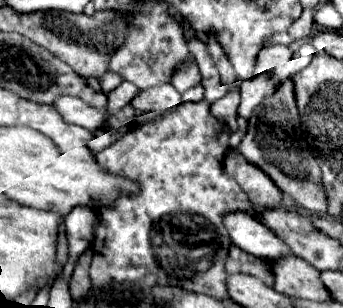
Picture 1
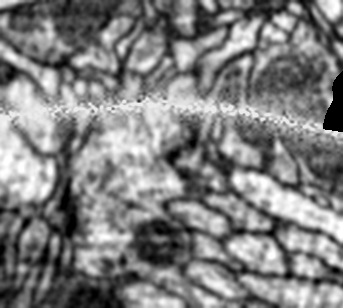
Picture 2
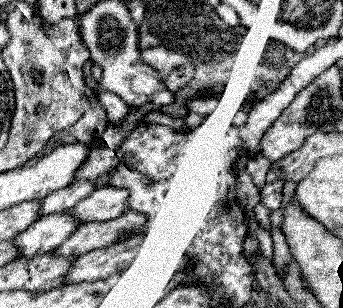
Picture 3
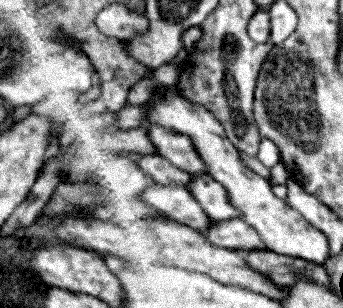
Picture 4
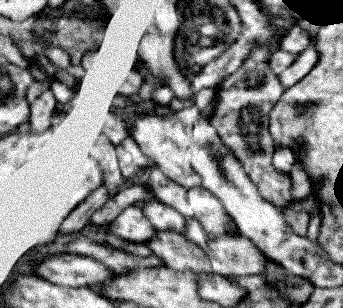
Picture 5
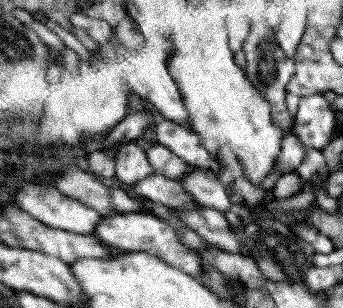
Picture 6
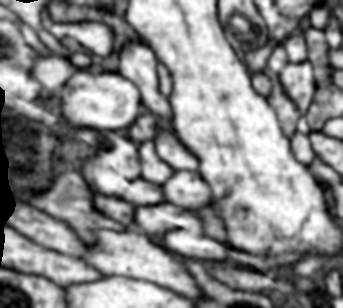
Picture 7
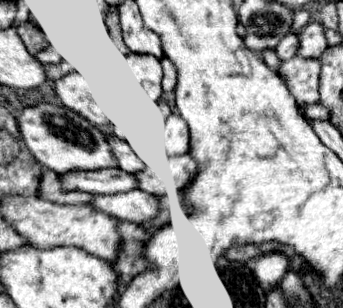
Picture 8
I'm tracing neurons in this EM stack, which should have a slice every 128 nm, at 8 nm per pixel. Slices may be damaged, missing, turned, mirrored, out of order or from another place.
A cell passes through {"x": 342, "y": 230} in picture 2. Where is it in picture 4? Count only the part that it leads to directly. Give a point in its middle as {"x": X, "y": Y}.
{"x": 172, "y": 147}

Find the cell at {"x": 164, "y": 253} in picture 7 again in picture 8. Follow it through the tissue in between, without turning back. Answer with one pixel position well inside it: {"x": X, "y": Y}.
{"x": 48, "y": 226}

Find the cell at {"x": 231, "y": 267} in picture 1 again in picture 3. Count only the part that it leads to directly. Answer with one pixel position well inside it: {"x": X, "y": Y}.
{"x": 88, "y": 236}

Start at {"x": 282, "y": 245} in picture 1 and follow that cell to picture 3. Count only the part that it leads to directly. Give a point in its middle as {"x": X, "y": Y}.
{"x": 104, "y": 204}

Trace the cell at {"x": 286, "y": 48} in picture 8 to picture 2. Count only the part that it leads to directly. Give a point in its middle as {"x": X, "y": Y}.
{"x": 269, "y": 32}

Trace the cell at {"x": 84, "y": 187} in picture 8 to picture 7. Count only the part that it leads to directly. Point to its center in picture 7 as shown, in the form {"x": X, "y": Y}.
{"x": 158, "y": 220}

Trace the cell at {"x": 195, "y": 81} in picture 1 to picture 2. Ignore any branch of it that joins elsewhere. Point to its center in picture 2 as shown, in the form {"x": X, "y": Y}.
{"x": 149, "y": 50}

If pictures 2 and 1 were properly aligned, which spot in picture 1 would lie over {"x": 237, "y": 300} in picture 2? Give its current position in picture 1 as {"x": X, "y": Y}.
{"x": 254, "y": 305}

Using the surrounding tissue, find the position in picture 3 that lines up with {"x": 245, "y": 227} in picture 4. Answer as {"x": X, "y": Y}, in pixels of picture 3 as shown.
{"x": 3, "y": 236}

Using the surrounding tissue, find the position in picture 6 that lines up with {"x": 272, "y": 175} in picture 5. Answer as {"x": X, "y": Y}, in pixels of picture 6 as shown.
{"x": 283, "y": 142}

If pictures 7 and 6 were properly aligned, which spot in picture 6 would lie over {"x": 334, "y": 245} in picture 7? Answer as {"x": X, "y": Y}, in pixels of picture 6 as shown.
{"x": 316, "y": 208}

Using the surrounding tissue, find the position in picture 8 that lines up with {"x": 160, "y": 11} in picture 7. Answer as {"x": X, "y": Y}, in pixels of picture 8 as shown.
{"x": 169, "y": 0}

